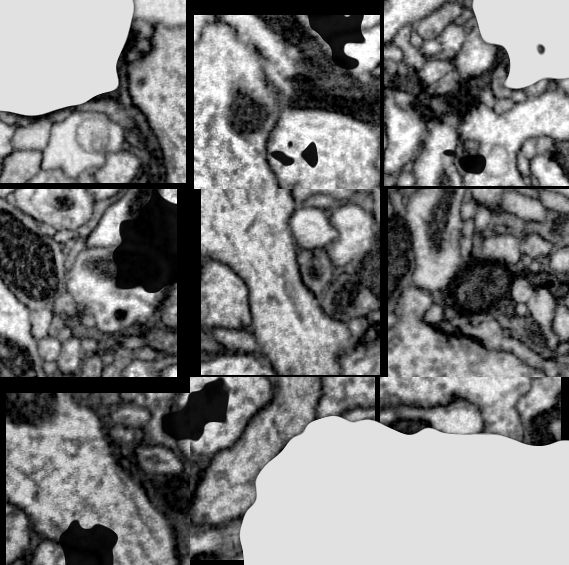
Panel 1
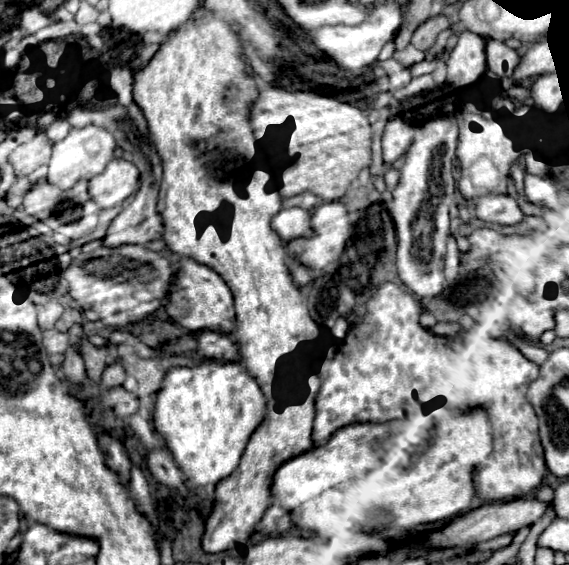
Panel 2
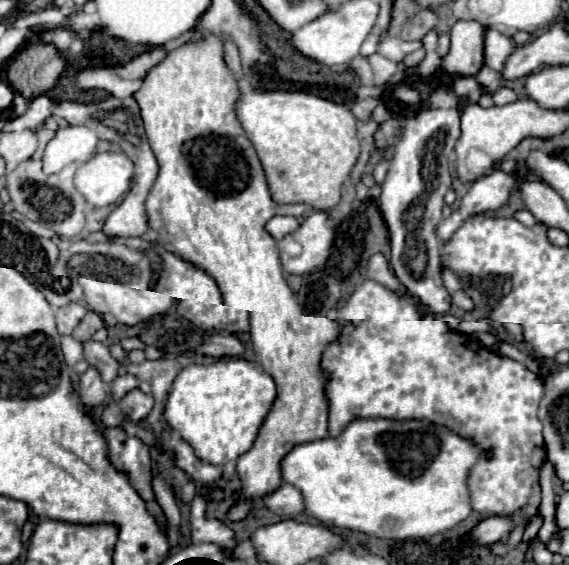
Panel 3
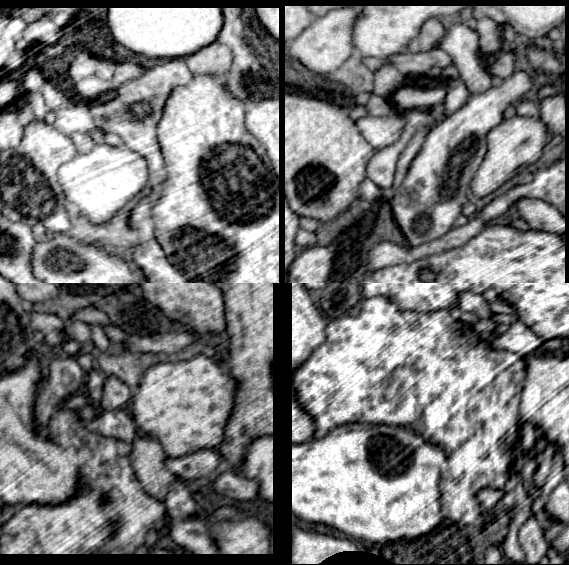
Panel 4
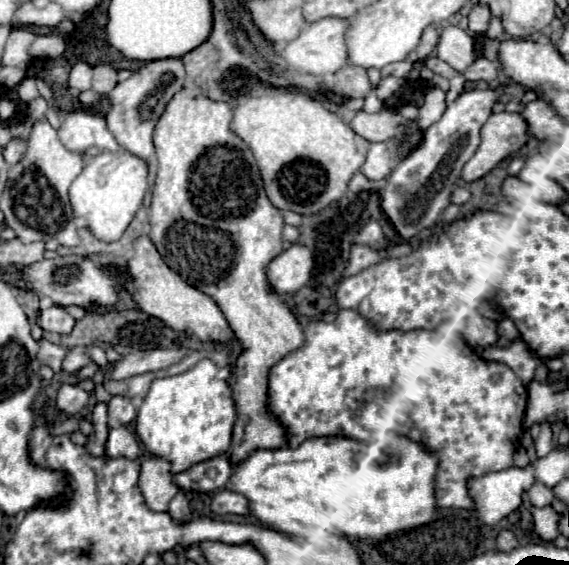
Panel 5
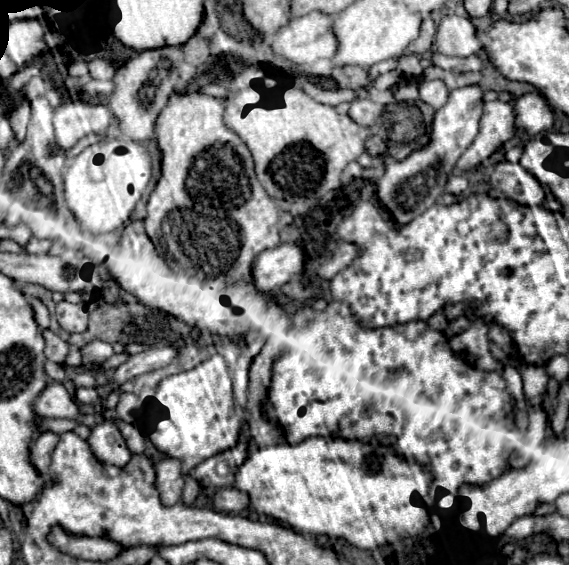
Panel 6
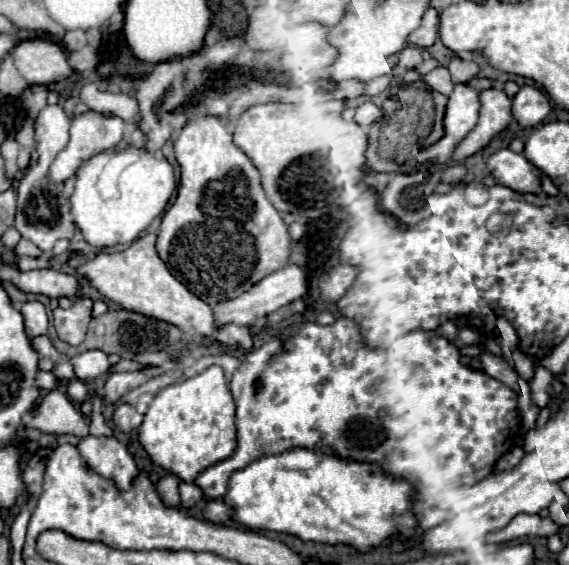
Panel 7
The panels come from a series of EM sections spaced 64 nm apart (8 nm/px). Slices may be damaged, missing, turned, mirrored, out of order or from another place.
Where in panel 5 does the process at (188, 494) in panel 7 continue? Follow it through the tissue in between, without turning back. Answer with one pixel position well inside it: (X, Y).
(180, 508)

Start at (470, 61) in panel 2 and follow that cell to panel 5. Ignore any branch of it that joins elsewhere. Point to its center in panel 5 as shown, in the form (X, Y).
(480, 16)

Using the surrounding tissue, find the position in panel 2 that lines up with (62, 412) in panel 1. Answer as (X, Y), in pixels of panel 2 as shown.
(50, 389)

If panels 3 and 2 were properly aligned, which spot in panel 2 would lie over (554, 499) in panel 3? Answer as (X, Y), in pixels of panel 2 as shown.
(553, 490)

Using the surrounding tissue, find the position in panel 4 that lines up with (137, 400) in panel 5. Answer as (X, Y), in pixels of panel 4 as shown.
(130, 384)

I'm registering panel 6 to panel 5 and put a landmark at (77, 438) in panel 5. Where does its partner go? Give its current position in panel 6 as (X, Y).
(88, 434)

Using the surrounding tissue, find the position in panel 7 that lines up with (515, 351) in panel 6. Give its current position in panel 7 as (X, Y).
(517, 341)

